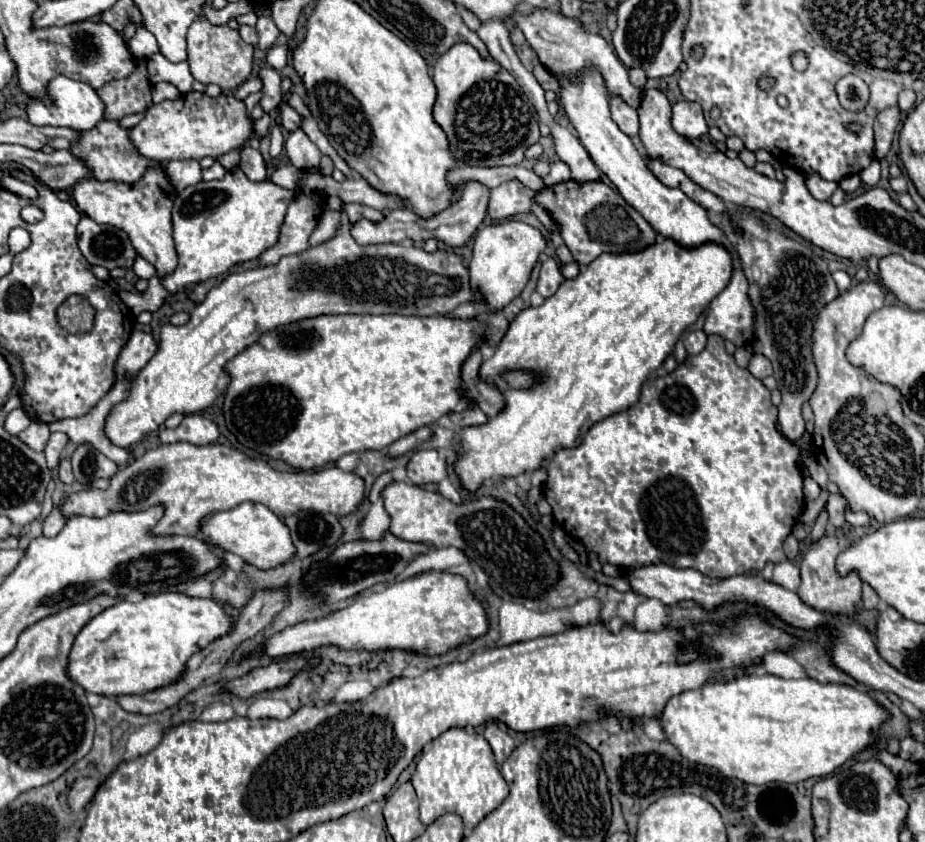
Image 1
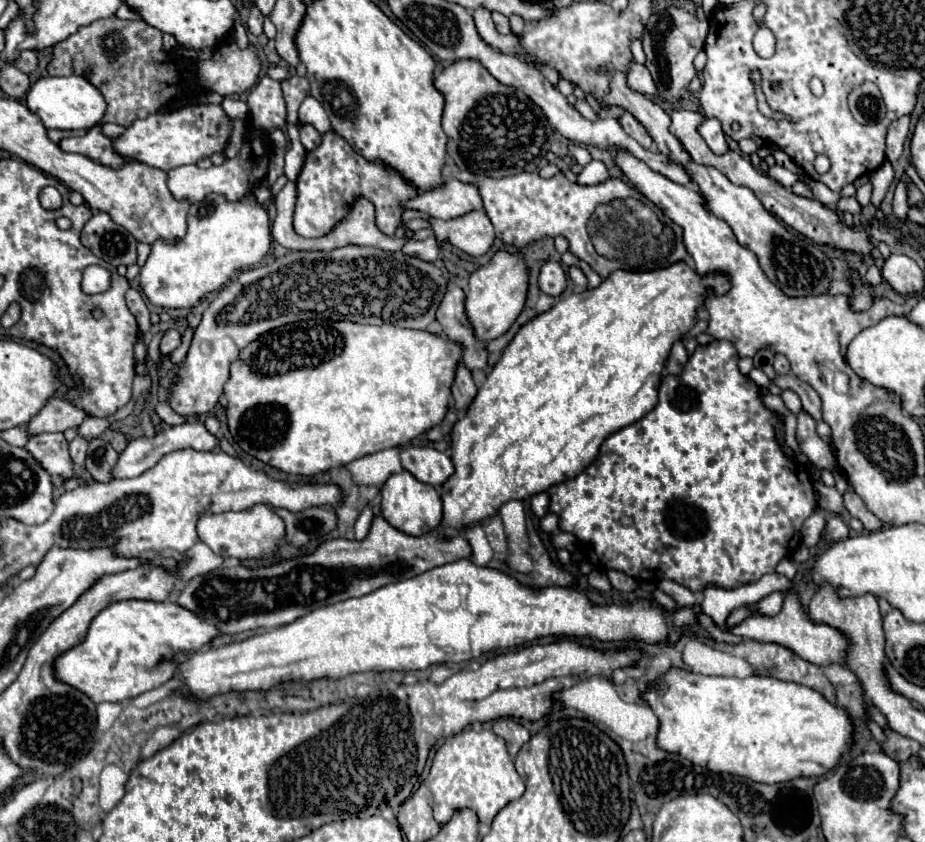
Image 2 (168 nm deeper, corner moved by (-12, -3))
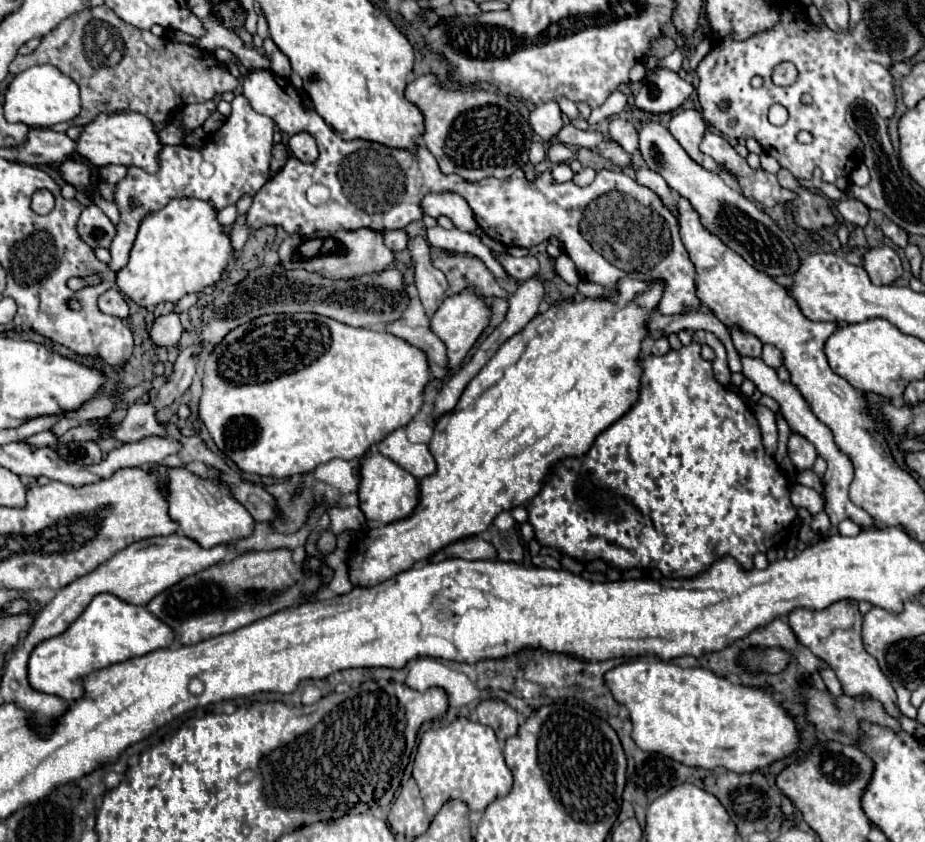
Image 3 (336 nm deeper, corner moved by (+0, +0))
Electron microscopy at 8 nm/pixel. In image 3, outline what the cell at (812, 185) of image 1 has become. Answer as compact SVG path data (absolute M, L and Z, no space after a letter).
M842 198L838 202L838 212L852 226L864 228L868 224L868 220L870 220L868 218L868 208L860 200L856 200L856 198Z

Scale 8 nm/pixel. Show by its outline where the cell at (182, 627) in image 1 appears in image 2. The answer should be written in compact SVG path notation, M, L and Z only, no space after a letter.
M118 601L106 607L96 615L96 619L90 623L86 639L60 655L54 661L54 671L56 677L82 693L86 693L94 703L102 701L124 701L124 699L134 699L144 691L150 691L154 687L160 687L168 679L174 677L178 663L174 661L176 653L188 653L188 651L200 651L204 649L214 637L218 637L218 629L196 615L194 611L180 607L178 603L170 601Z

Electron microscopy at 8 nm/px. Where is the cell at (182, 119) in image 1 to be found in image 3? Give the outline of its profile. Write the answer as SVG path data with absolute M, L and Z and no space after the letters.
M114 112L110 116L98 114L82 128L80 136L76 138L78 156L96 168L122 164L138 166L146 172L156 172L156 152L160 152L160 148L162 144L158 142L158 134L152 132L152 122L138 112Z

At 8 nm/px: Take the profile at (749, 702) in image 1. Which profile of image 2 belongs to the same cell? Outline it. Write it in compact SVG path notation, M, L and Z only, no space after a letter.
M670 669L664 675L664 685L668 685L664 695L660 695L660 685L654 685L654 689L644 695L646 703L660 719L660 749L684 755L684 759L716 773L730 773L758 783L784 783L800 777L822 777L830 773L840 757L852 747L852 715L844 707L830 703L816 689L800 683L766 675L736 679L692 675L684 669Z

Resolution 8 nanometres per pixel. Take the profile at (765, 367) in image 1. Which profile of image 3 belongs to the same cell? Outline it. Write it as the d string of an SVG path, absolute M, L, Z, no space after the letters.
M766 344L766 346L764 346L762 360L764 360L768 366L772 366L772 368L780 368L782 362L784 362L782 352L780 352L776 346L772 346L772 344Z

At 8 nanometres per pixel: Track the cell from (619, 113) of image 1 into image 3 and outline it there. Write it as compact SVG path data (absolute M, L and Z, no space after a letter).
M614 118L610 122L610 140L614 140L616 144L620 144L628 154L632 154L634 150L638 150L638 130L628 120Z

